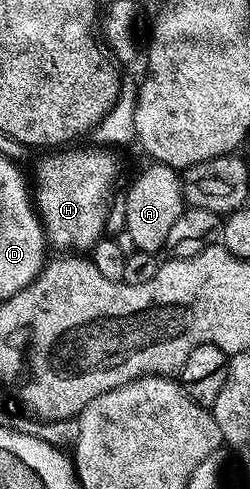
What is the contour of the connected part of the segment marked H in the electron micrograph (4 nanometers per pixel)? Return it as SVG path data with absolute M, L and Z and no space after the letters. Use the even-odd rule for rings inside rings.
M61 148L56 152L49 152L46 158L41 158L37 162L37 192L35 188L35 207L40 215L41 227L50 247L58 246L61 252L89 252L92 251L95 243L101 241L105 230L105 217L108 216L109 210L104 206L104 202L108 200L109 193L113 190L113 185L117 182L117 162L108 154L110 152L105 148L97 148L99 150L73 150L77 148Z

